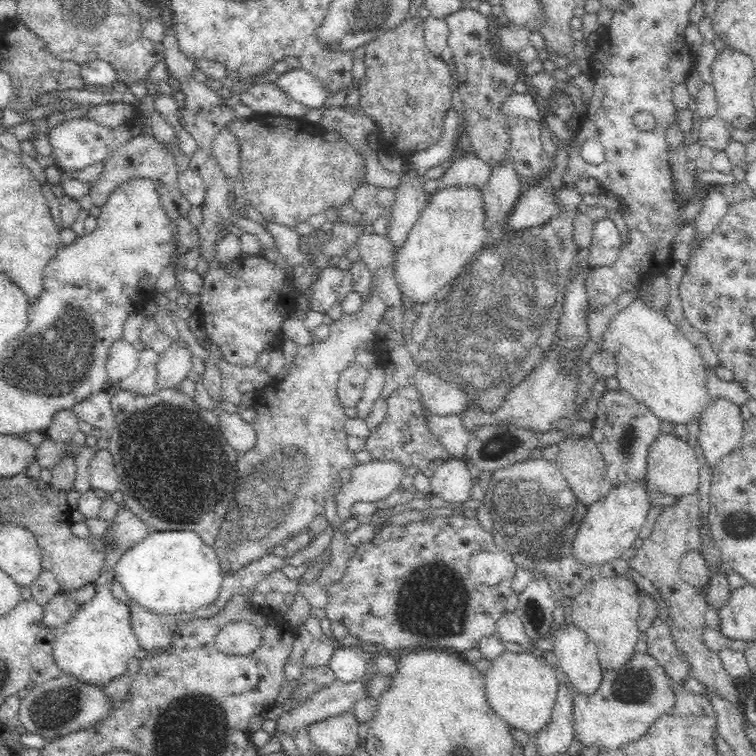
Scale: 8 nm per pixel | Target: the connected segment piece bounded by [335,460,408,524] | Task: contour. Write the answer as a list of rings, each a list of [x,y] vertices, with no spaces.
[[[396,462],[358,463],[350,468],[352,474],[338,492],[335,500],[340,521],[345,523],[352,517],[352,506],[356,502],[384,501],[407,482],[406,468]]]

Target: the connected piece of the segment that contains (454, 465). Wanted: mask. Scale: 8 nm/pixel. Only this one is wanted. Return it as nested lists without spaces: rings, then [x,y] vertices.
[[[456,458],[444,462],[430,480],[435,496],[453,502],[455,506],[469,500],[476,482],[468,471],[468,465]]]

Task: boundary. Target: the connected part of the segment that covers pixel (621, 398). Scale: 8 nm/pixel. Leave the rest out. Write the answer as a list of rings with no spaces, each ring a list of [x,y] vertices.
[[[606,389],[601,392],[600,398],[597,398],[597,413],[593,420],[591,433],[592,441],[596,443],[600,455],[605,462],[608,479],[613,488],[624,485],[629,481],[638,481],[642,485],[647,484],[647,457],[652,443],[654,443],[660,434],[659,418],[643,402],[638,402],[631,394],[620,391]]]

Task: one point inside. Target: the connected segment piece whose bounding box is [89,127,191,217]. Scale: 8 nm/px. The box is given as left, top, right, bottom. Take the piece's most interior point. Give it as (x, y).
(143, 157)

